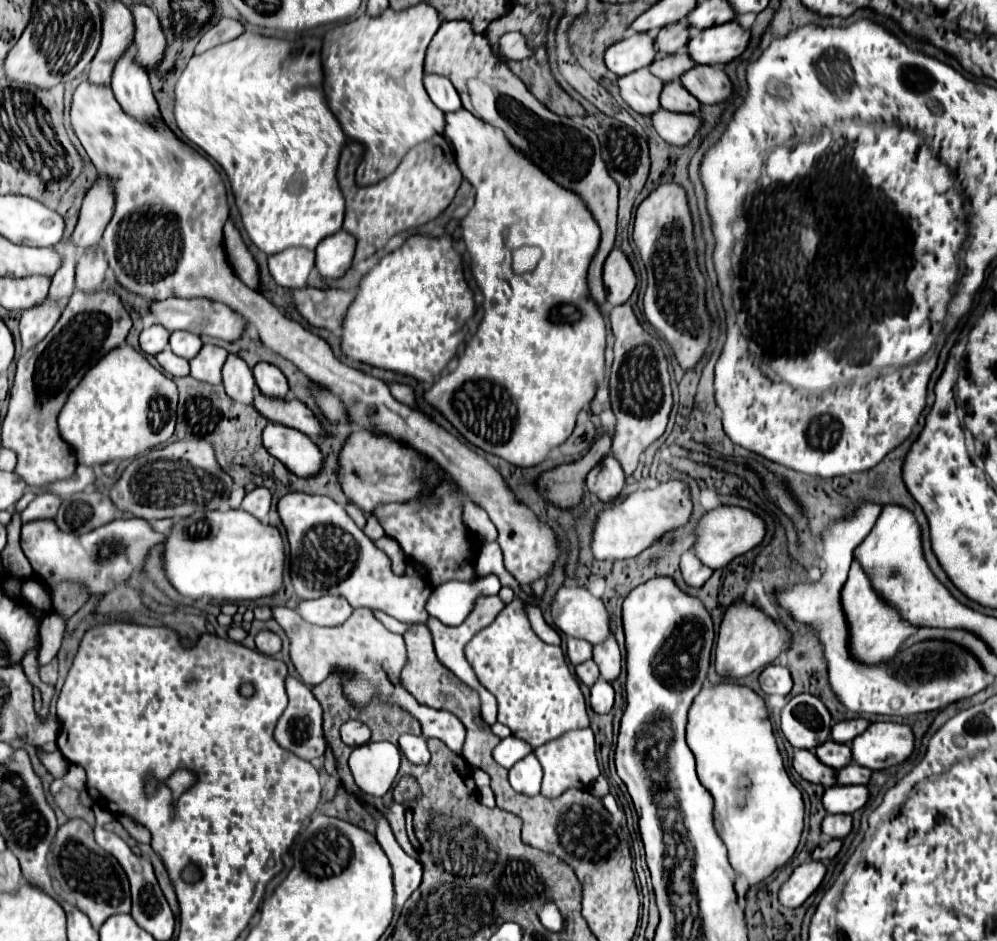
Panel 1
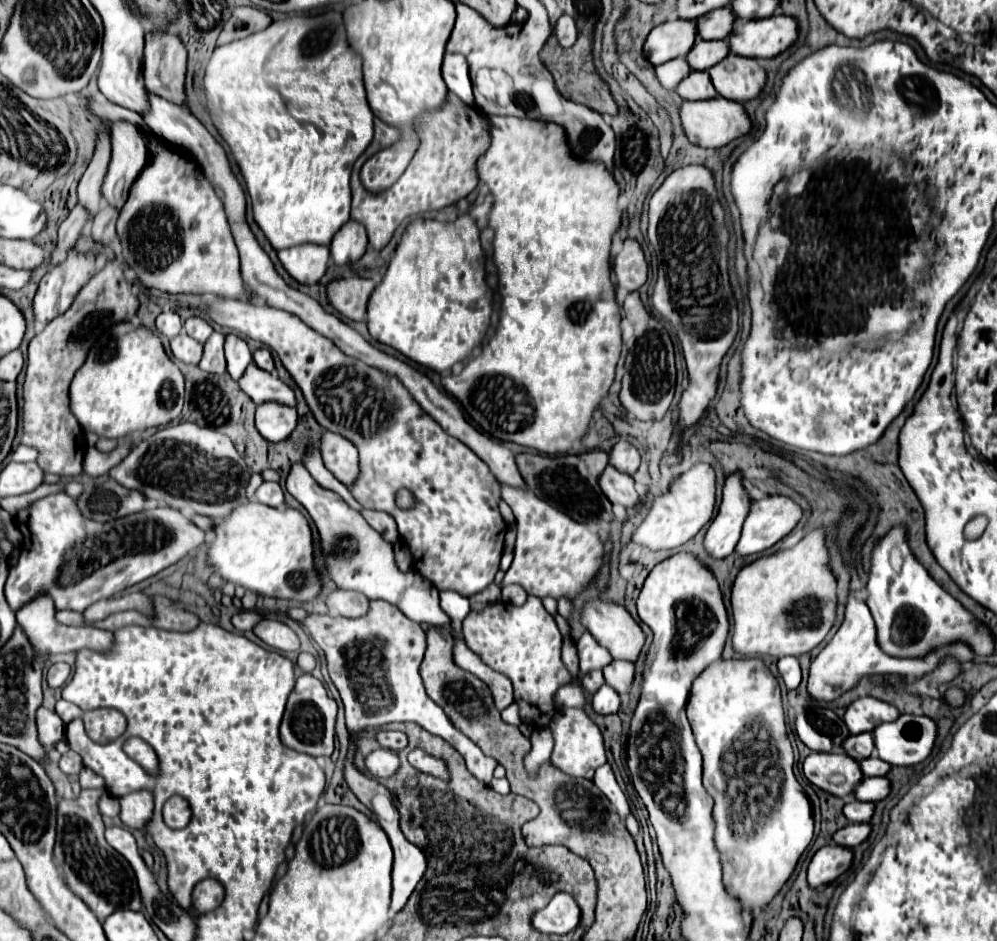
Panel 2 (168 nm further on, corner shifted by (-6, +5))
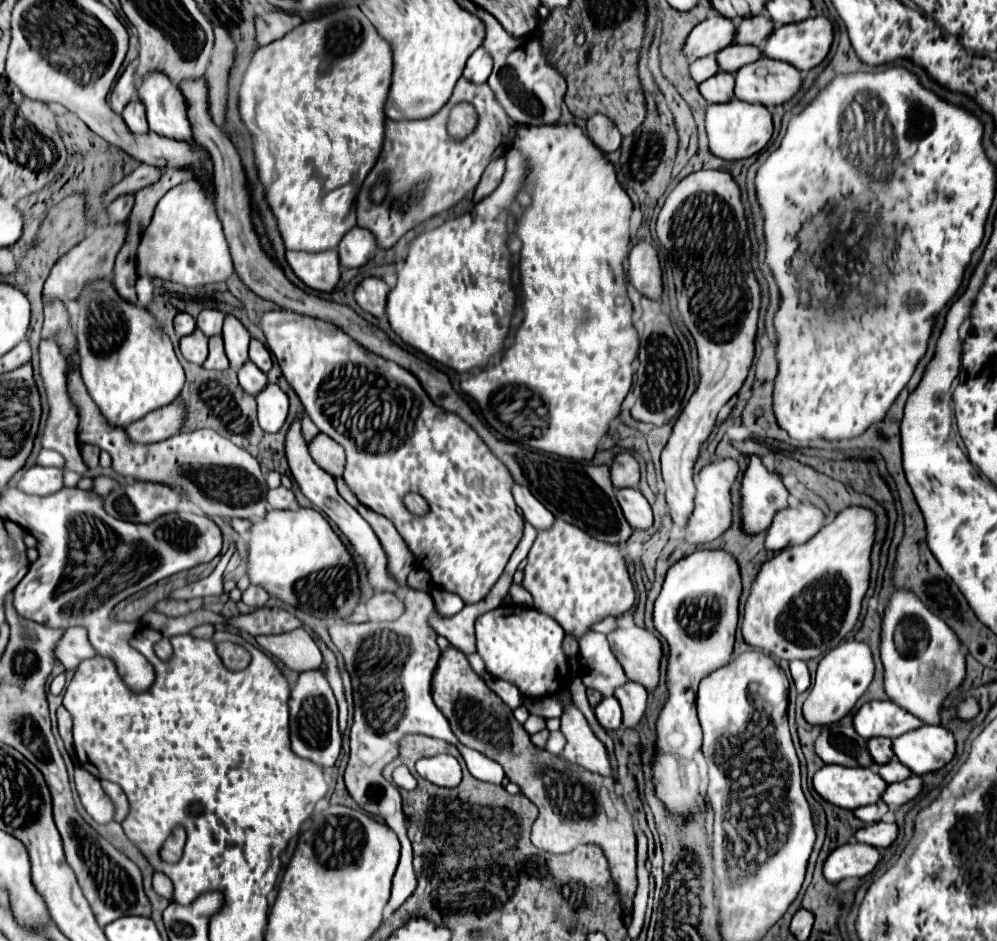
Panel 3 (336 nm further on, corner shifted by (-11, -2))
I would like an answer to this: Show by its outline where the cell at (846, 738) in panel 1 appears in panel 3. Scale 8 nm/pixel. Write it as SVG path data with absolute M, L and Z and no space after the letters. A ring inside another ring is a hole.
M891 700L885 702L867 702L859 708L859 712L853 718L853 726L857 734L865 740L869 738L895 738L903 732L919 728L923 722L897 706Z

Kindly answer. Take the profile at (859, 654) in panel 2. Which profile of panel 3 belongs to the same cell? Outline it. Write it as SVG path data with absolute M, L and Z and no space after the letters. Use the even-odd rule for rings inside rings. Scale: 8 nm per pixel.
M859 640L841 642L839 646L829 650L829 654L825 654L823 660L819 662L813 690L809 692L803 704L805 720L809 724L831 724L841 720L865 694L865 690L873 682L873 676L875 676L875 662L869 644Z

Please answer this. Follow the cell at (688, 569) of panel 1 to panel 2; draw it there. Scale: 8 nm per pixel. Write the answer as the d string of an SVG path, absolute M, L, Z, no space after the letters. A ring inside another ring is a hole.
M736 471L726 479L718 515L712 519L704 537L704 547L710 555L722 559L734 551L742 533L742 521L746 519L746 513L750 513L750 505L752 497L742 483L742 473Z

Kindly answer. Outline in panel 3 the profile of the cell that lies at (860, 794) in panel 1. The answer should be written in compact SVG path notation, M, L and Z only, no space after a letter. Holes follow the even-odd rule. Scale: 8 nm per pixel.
M911 776L907 780L903 780L903 782L889 784L881 798L883 798L883 802L889 808L899 808L901 804L909 802L911 798L915 798L919 792L921 792L921 778L919 776Z

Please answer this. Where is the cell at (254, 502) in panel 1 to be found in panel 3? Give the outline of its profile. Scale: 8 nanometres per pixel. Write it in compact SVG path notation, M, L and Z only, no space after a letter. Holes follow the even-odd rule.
M279 486L275 490L269 490L267 492L267 502L277 508L277 510L297 510L297 502L295 502L295 496L291 490Z

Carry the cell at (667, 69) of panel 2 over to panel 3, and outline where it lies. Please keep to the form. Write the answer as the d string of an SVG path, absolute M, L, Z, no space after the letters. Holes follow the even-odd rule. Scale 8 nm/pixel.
M715 56L699 58L699 60L695 60L695 62L689 64L689 76L691 76L691 80L695 80L697 84L701 84L701 82L707 80L707 78L711 78L713 74L717 74Z

